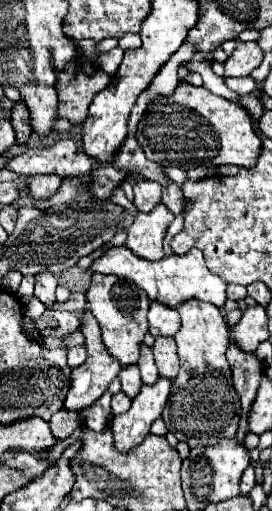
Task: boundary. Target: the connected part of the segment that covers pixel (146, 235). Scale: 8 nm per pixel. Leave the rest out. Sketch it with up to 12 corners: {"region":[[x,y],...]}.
{"region":[[164,205],[138,213],[126,247],[142,259],[164,257],[162,239],[174,215]]}

